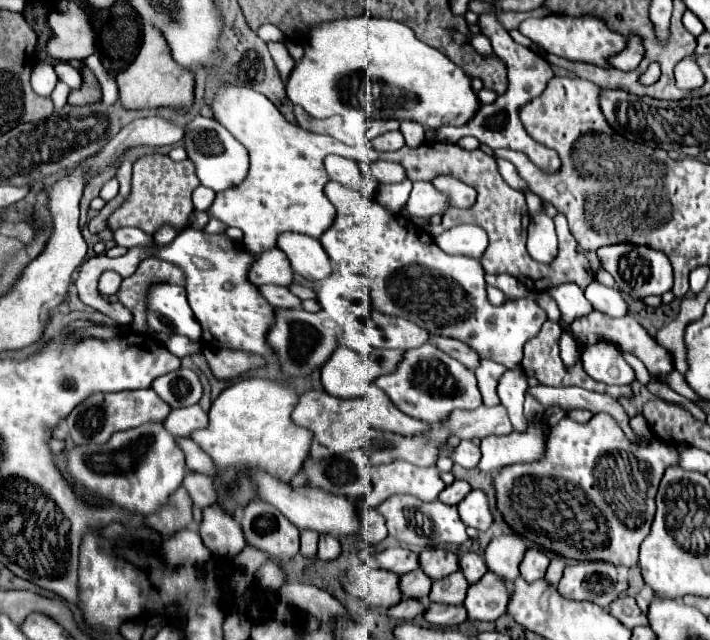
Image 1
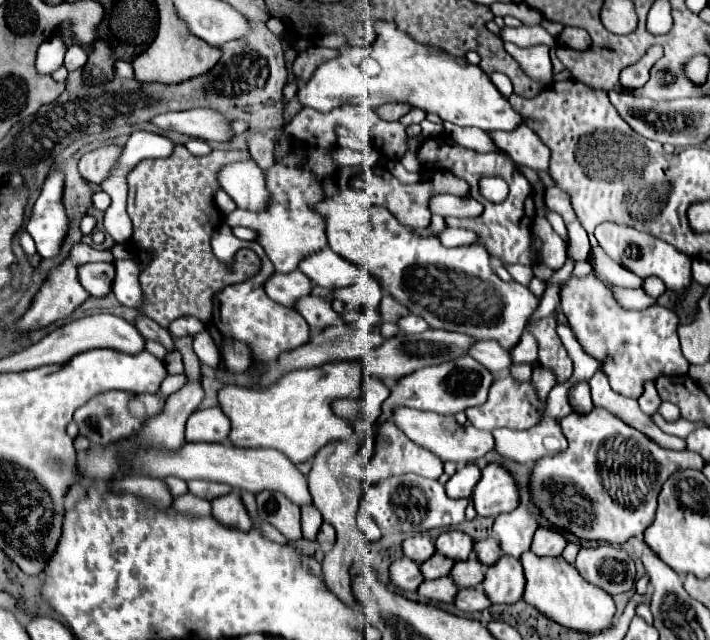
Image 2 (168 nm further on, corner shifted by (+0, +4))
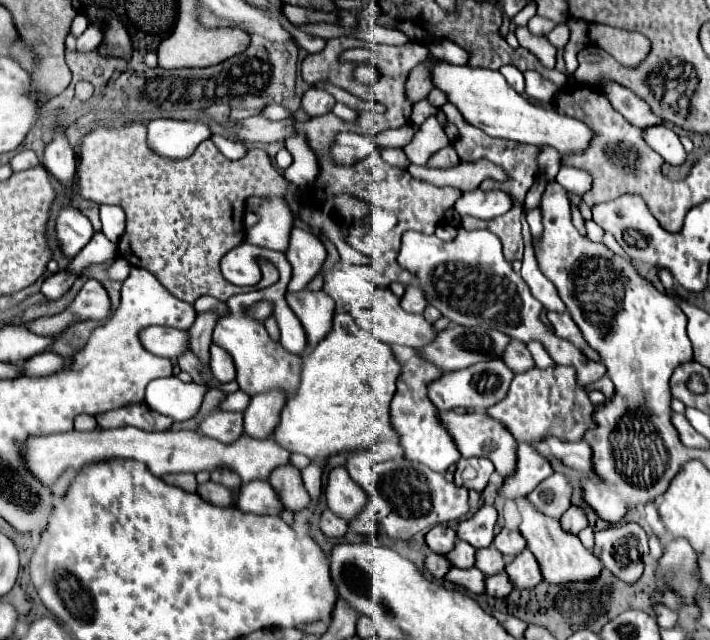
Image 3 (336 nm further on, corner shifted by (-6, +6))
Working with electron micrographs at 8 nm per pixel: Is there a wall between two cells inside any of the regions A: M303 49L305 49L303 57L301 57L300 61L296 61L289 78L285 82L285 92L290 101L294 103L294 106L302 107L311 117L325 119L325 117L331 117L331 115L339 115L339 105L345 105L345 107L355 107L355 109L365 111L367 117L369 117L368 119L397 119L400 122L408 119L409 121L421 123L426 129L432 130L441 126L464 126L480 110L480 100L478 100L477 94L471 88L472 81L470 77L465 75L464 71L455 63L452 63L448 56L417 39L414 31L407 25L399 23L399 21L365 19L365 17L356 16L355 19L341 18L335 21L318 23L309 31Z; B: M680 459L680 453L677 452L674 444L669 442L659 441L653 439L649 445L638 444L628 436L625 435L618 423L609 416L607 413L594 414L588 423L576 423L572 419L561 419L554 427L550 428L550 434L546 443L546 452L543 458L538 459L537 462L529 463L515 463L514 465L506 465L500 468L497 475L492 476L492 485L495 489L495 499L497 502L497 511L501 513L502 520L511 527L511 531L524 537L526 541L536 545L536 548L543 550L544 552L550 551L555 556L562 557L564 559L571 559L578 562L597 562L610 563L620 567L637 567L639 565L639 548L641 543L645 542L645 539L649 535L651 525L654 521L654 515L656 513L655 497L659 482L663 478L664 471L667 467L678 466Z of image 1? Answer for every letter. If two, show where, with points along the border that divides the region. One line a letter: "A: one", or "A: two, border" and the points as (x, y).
A: one
B: one

